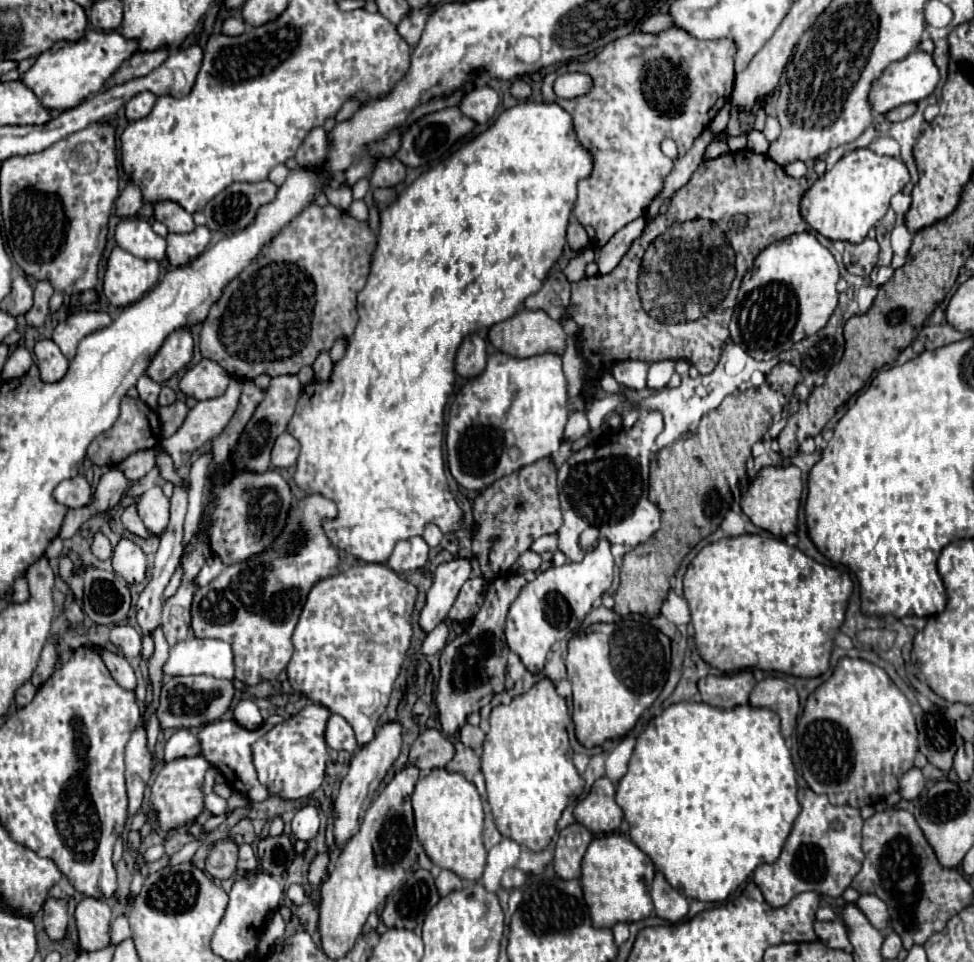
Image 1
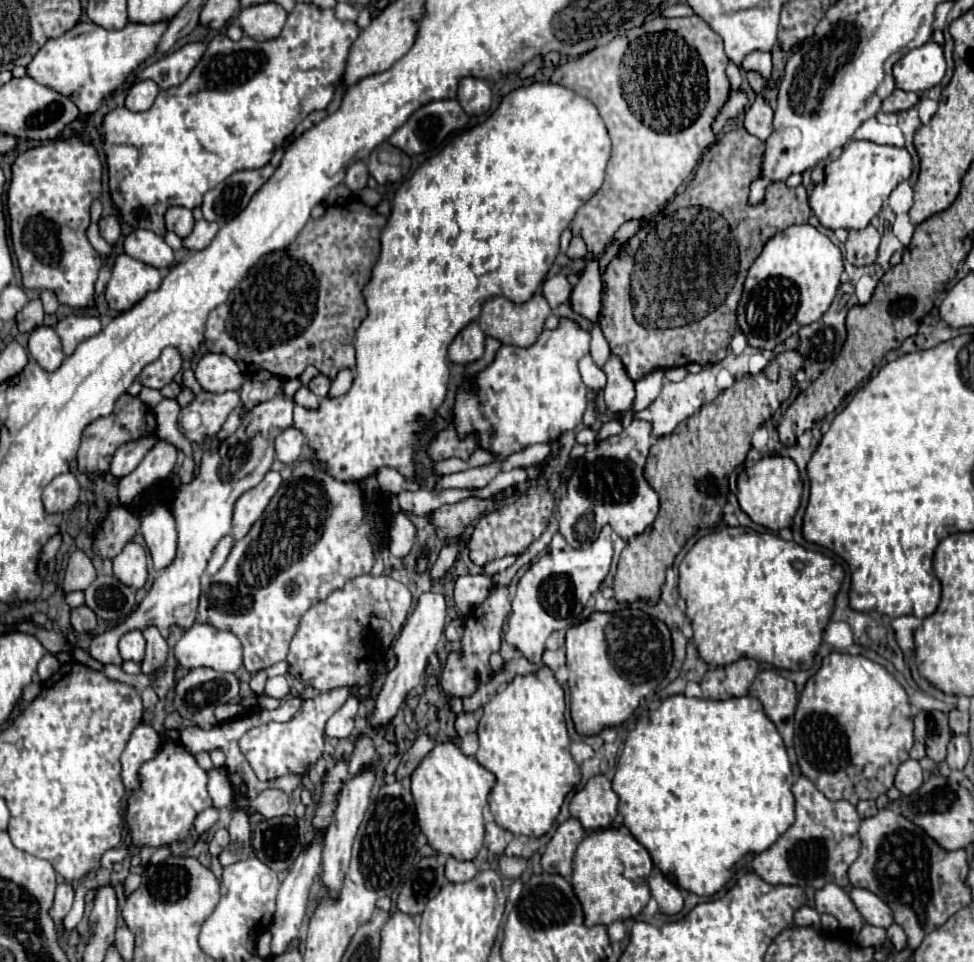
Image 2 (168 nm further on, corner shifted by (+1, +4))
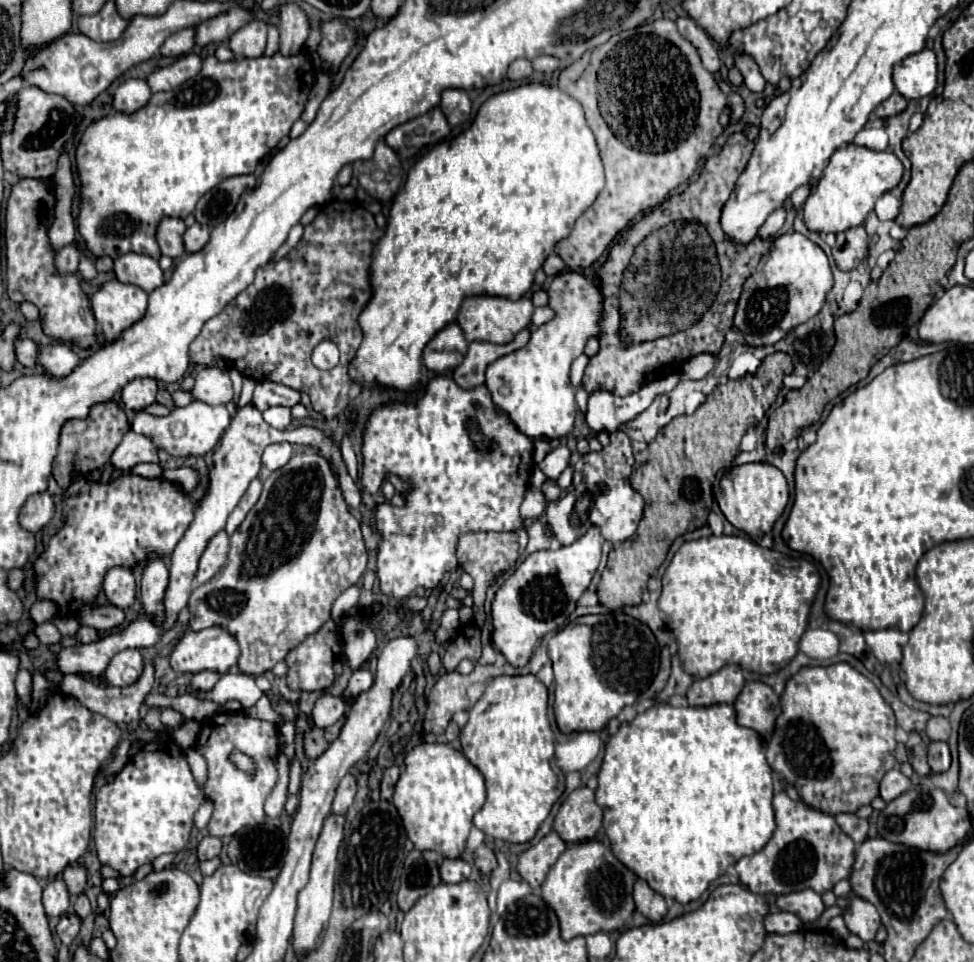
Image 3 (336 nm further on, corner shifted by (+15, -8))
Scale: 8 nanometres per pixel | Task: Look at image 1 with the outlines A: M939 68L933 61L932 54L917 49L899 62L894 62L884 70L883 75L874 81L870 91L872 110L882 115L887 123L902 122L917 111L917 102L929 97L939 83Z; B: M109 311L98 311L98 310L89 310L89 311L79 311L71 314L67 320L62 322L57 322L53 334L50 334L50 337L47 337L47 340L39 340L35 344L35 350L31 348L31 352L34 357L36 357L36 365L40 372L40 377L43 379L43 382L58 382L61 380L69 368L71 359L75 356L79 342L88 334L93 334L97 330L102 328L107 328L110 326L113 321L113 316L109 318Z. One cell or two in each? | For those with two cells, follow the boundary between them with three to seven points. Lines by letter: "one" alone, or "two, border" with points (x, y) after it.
A: two, border (916, 103), (911, 101), (896, 105), (882, 115)
B: two, border (50, 336), (52, 341), (70, 360)

